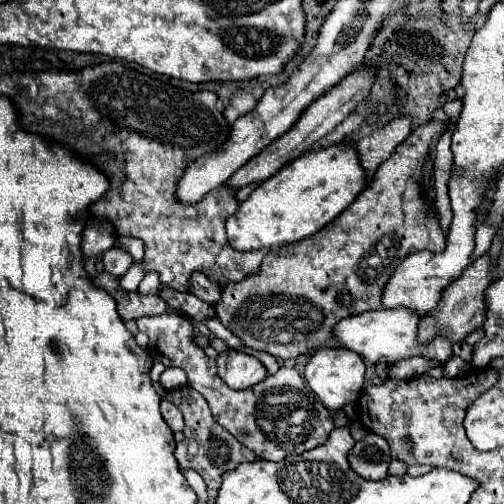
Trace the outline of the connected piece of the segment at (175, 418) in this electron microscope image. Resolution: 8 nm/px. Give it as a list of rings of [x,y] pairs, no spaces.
[[[162,400],[162,402],[160,402],[160,412],[162,412],[166,424],[172,428],[172,432],[182,432],[182,430],[184,430],[182,412],[180,412],[174,404],[170,404],[168,400]]]

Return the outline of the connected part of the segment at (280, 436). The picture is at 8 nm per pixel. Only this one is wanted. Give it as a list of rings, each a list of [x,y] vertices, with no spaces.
[[[160,314],[142,316],[136,324],[138,330],[150,338],[148,354],[160,362],[164,356],[168,366],[182,368],[188,374],[188,384],[208,400],[214,420],[248,450],[256,452],[258,458],[280,462],[286,456],[302,454],[324,444],[334,430],[332,414],[308,392],[304,378],[294,368],[280,368],[258,384],[258,392],[256,388],[232,390],[216,374],[216,360],[208,358],[194,342],[194,328],[188,320],[178,314]]]

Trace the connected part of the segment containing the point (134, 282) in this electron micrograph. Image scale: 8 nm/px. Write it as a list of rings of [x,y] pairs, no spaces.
[[[142,260],[136,262],[136,264],[132,264],[130,270],[120,278],[120,284],[122,284],[124,290],[136,290],[138,288],[138,284],[142,282],[142,278],[146,276],[146,272],[142,272],[142,264],[144,264]]]

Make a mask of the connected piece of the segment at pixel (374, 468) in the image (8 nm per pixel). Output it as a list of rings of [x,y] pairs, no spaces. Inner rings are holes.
[[[366,434],[348,454],[350,468],[366,480],[382,480],[388,474],[390,460],[388,442],[378,434]]]

